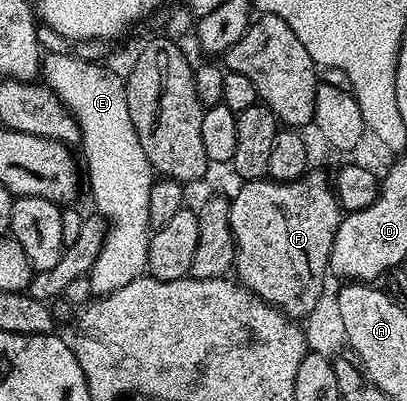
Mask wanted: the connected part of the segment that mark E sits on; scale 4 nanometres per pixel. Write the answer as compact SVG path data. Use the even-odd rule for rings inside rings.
M48 53L41 58L39 73L44 86L62 100L80 126L79 146L84 147L82 163L86 168L86 187L87 190L88 187L92 190L92 199L97 207L95 210L108 225L102 253L98 253L98 261L94 261L88 275L93 296L96 297L122 289L122 285L130 285L130 281L141 278L147 272L150 189L154 182L153 167L138 143L138 136L130 119L129 106L126 103L125 76L103 67L104 65L100 61L82 59L75 53Z

